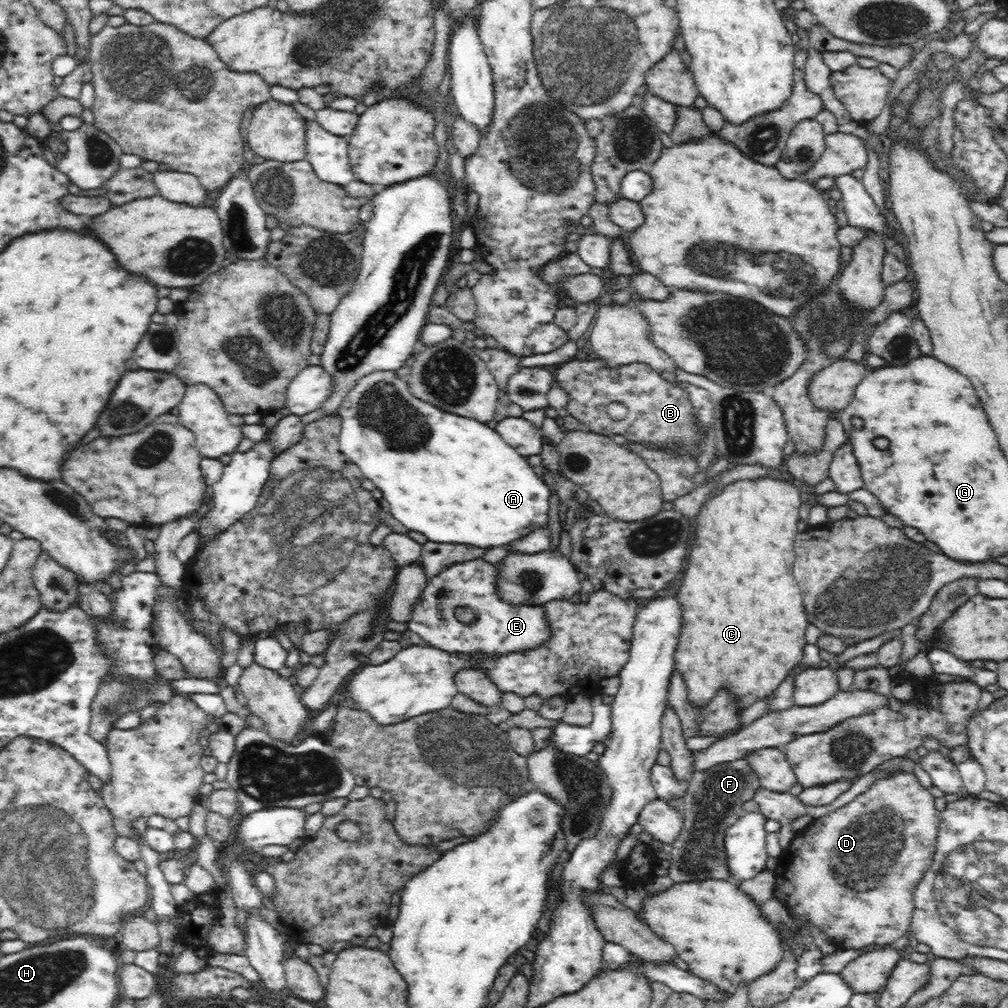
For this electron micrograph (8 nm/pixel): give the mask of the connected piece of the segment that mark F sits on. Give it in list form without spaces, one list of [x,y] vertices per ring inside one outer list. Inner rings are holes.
[[[748,760],[718,763],[704,770],[696,769],[689,781],[686,794],[682,796],[683,827],[672,845],[668,876],[674,884],[720,879],[740,884],[731,878],[725,865],[723,832],[735,823],[743,812],[746,800],[752,800],[760,789],[758,784],[750,784]]]

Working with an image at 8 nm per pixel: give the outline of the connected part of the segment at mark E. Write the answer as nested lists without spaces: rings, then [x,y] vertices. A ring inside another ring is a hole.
[[[479,558],[472,559],[468,562],[453,563],[452,566],[442,570],[440,574],[434,576],[428,581],[426,588],[420,595],[419,601],[416,602],[412,612],[412,618],[407,623],[407,632],[417,634],[419,639],[436,649],[445,652],[484,652],[489,656],[502,656],[506,652],[522,652],[533,648],[536,650],[540,643],[548,640],[547,625],[541,606],[510,606],[502,602],[495,593],[495,576],[497,575],[497,564],[486,564]],[[456,606],[472,606],[479,613],[479,619],[473,625],[460,623],[454,617]]]

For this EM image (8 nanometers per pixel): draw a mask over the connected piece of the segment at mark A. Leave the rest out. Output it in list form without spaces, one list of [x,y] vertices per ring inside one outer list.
[[[378,370],[360,378],[358,382],[345,394],[342,405],[336,410],[336,415],[341,420],[341,431],[339,435],[339,450],[355,462],[366,478],[370,478],[377,486],[380,494],[388,501],[388,517],[398,520],[406,526],[407,530],[416,530],[425,535],[426,540],[438,544],[461,544],[472,548],[505,548],[512,546],[514,542],[520,542],[522,538],[530,536],[536,530],[547,530],[550,520],[550,489],[544,481],[536,475],[527,457],[521,455],[512,445],[508,445],[493,428],[486,423],[478,422],[474,418],[464,418],[456,414],[444,412],[435,406],[411,394],[407,389],[407,382],[398,380],[392,371]]]

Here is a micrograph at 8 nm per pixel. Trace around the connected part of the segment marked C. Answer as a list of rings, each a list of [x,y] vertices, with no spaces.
[[[751,480],[736,481],[736,484],[729,484],[724,488],[720,494],[712,497],[708,504],[702,505],[702,512],[695,516],[695,530],[696,542],[690,548],[690,556],[688,556],[688,566],[682,584],[678,588],[678,599],[680,599],[681,610],[681,630],[679,634],[679,642],[675,650],[675,670],[680,674],[680,677],[686,684],[688,705],[696,710],[704,710],[708,706],[708,702],[713,702],[716,694],[722,690],[730,691],[735,694],[735,698],[740,700],[740,710],[750,709],[754,704],[769,697],[776,691],[779,685],[789,675],[797,665],[803,662],[803,651],[806,646],[806,628],[809,626],[802,608],[802,592],[792,576],[792,564],[794,564],[795,546],[794,544],[796,531],[796,521],[798,520],[798,506],[801,502],[797,486],[790,486],[788,481],[780,482],[780,480]]]

